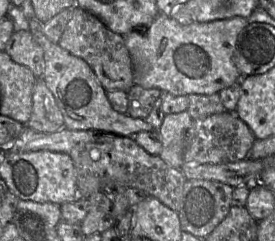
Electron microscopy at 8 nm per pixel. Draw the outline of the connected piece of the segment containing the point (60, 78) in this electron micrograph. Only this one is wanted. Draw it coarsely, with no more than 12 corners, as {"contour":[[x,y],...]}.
{"contour":[[36,18],[42,79],[71,130],[133,137],[154,130],[115,111],[82,59],[52,43]]}

